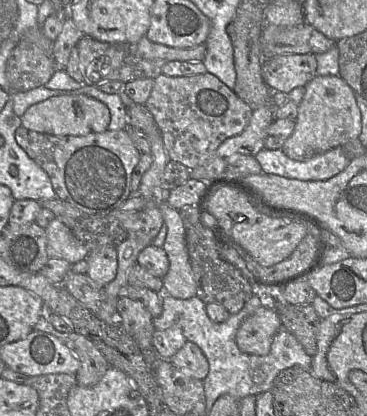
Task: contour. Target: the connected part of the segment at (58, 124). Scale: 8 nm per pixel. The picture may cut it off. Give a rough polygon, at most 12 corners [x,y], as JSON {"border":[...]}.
{"border":[[58,95],[30,106],[21,126],[54,136],[108,130],[101,101]]}

